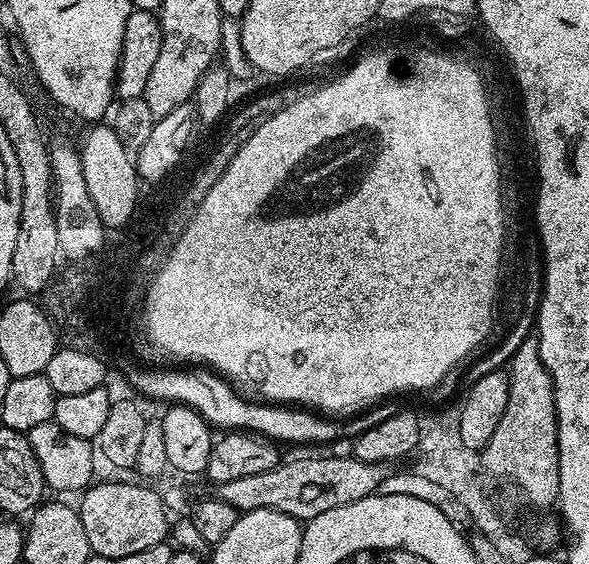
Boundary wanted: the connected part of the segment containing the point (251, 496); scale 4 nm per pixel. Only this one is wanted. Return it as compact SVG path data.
M350 454L330 458L302 458L283 461L263 474L252 474L222 483L217 487L216 496L241 513L252 509L276 509L296 517L300 522L308 522L328 510L377 493L380 483L391 473L391 467L387 464L360 462Z

